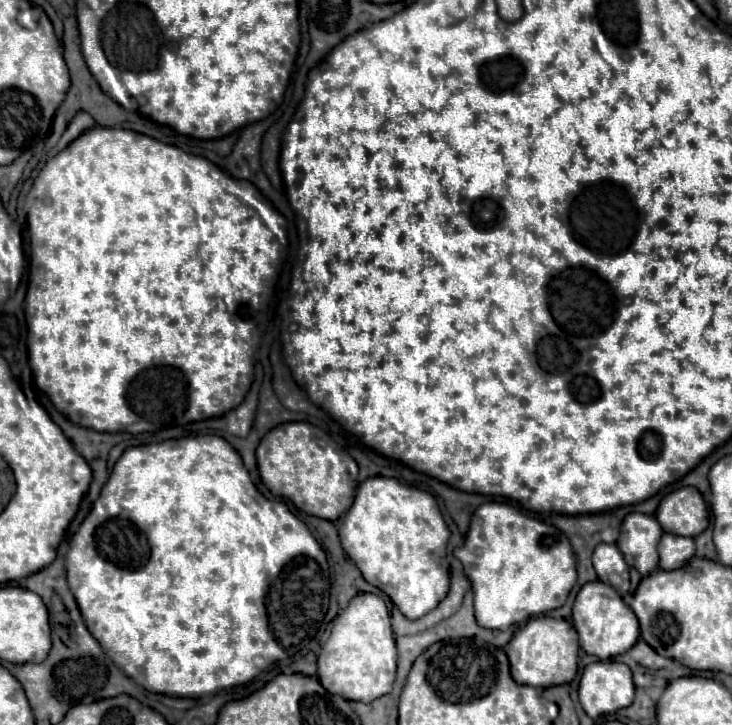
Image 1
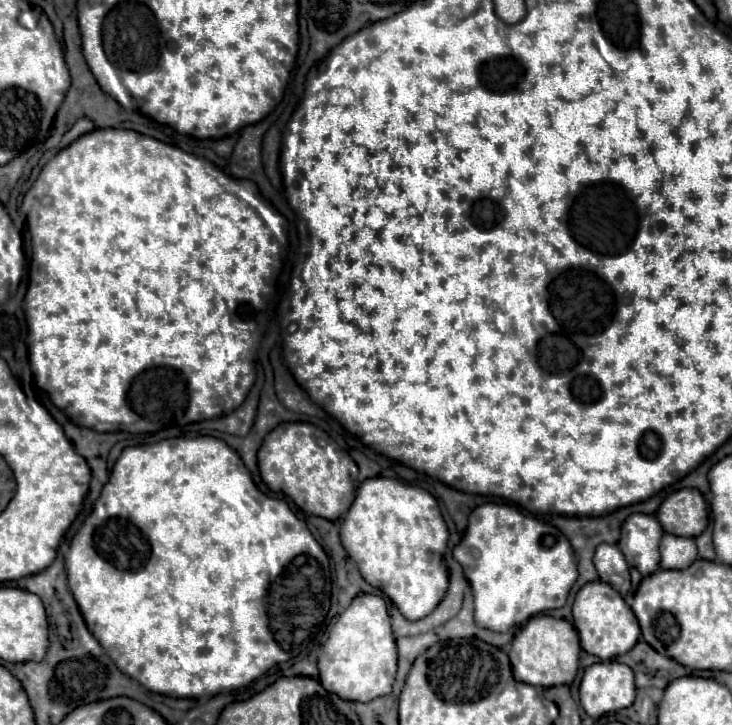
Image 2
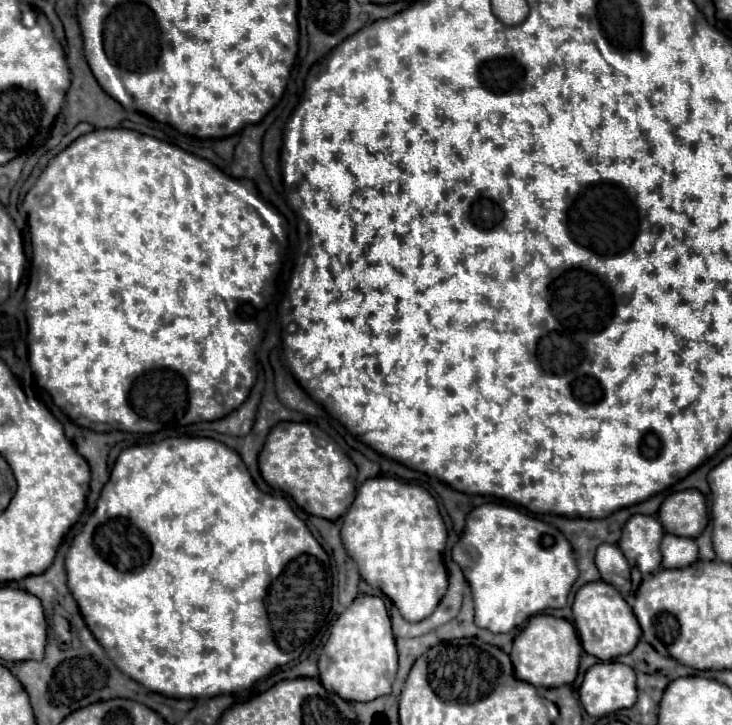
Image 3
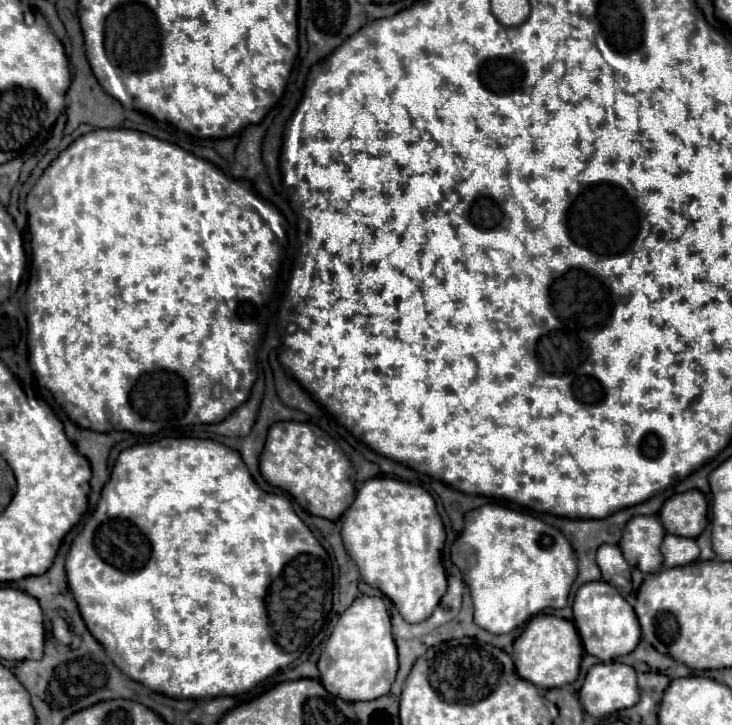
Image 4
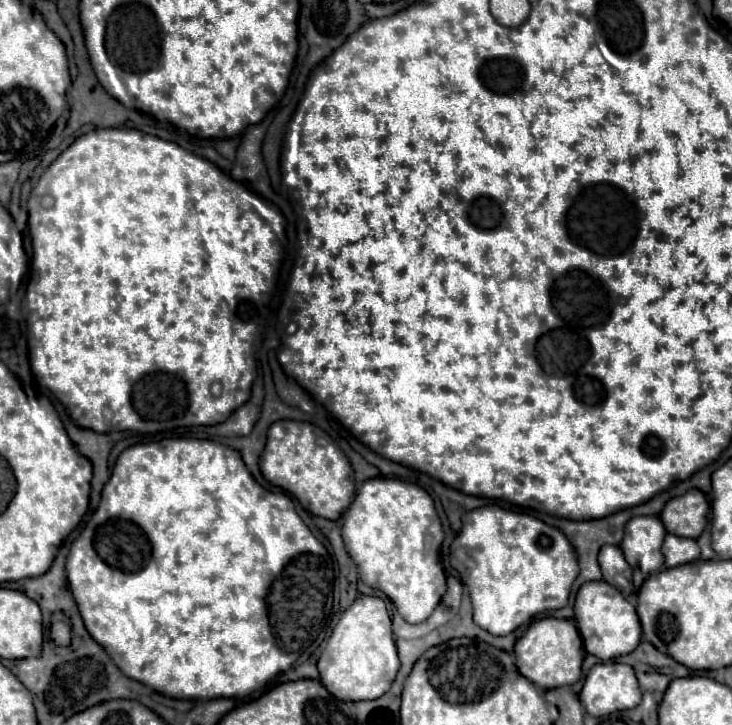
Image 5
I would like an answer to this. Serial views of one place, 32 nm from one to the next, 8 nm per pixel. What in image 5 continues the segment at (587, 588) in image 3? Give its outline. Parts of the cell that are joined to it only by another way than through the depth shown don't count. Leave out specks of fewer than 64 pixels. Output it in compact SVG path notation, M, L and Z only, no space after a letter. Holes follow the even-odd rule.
M604 580L588 582L580 586L578 596L576 596L574 614L576 614L574 620L582 634L586 652L598 656L600 660L612 660L616 656L630 654L640 644L642 628L640 628L636 608L620 594L618 588L610 586Z

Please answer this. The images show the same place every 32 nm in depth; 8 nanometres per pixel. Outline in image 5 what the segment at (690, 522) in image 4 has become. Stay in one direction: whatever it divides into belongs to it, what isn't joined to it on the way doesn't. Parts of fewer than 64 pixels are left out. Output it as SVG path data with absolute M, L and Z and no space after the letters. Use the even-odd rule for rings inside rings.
M688 490L684 496L672 498L662 514L660 520L670 534L684 536L684 538L698 538L708 524L708 500L700 490Z

